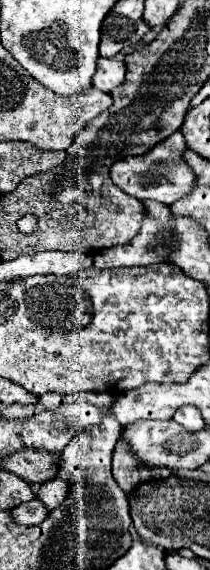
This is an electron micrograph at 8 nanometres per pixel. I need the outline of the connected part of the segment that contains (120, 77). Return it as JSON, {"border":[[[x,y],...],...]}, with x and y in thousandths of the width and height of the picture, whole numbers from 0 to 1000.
{"border":[[[467,102],[467,123],[438,137],[438,147],[486,161],[533,161],[543,154],[581,151],[600,133],[600,112],[543,102]]]}

